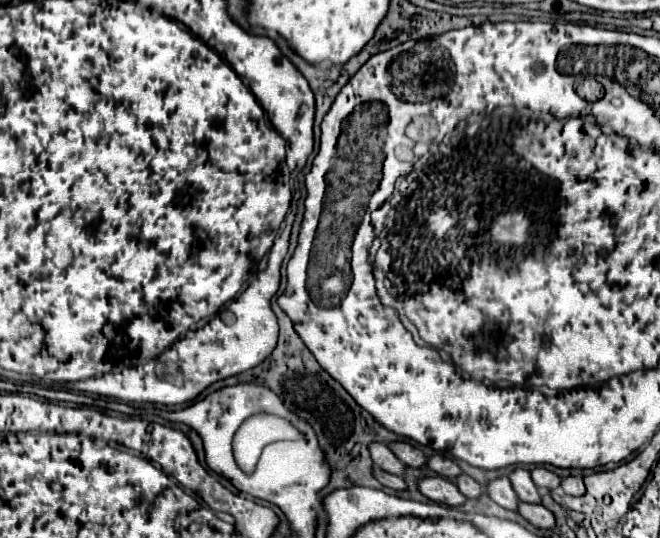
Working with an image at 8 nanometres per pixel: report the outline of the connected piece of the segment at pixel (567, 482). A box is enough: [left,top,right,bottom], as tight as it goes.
[562,478,586,496]

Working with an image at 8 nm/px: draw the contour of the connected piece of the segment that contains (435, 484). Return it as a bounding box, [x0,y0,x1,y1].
[420,476,466,508]

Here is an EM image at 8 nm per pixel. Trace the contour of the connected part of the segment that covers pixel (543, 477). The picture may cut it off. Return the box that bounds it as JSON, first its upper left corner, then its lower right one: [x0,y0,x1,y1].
[532,468,560,490]

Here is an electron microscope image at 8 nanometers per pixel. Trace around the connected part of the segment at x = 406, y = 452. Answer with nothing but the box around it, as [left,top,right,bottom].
[390,442,428,468]

